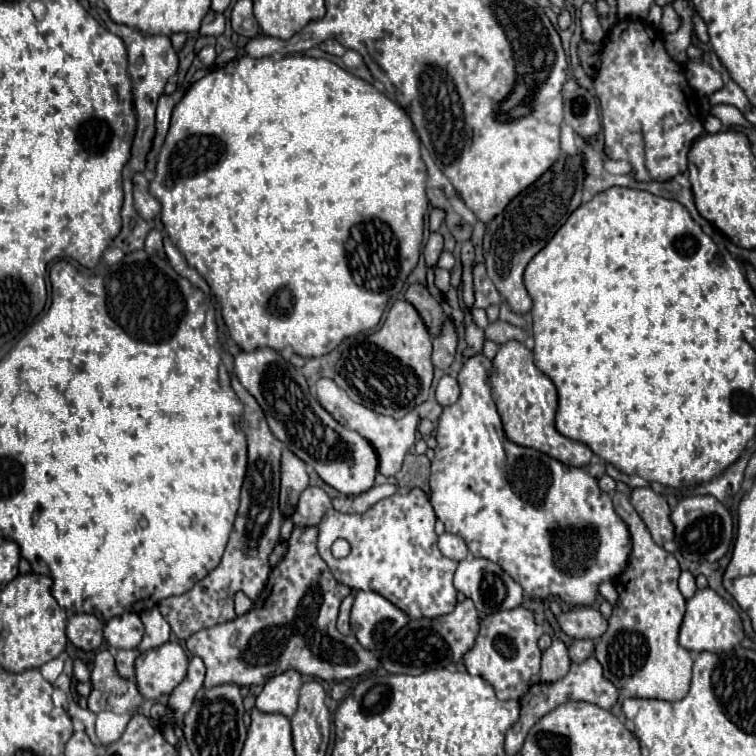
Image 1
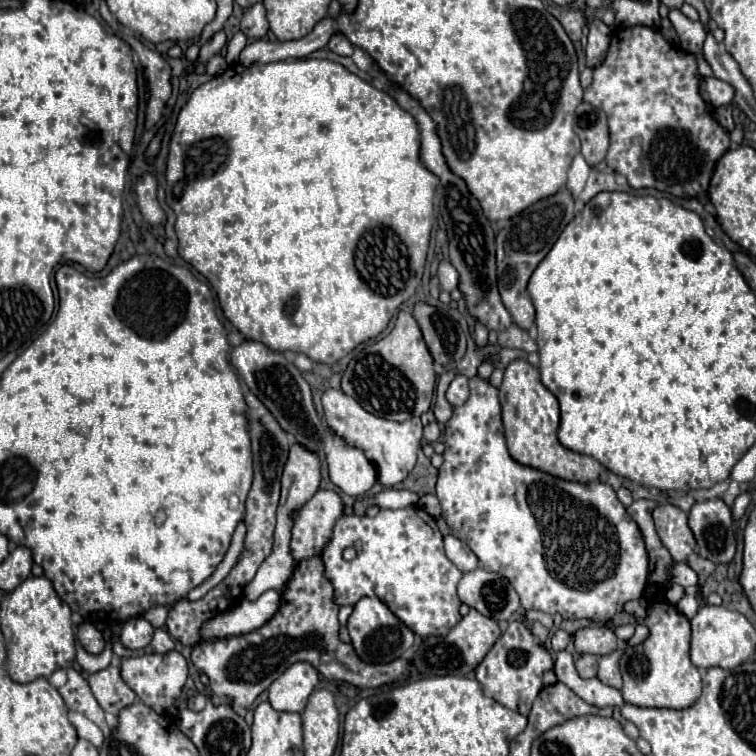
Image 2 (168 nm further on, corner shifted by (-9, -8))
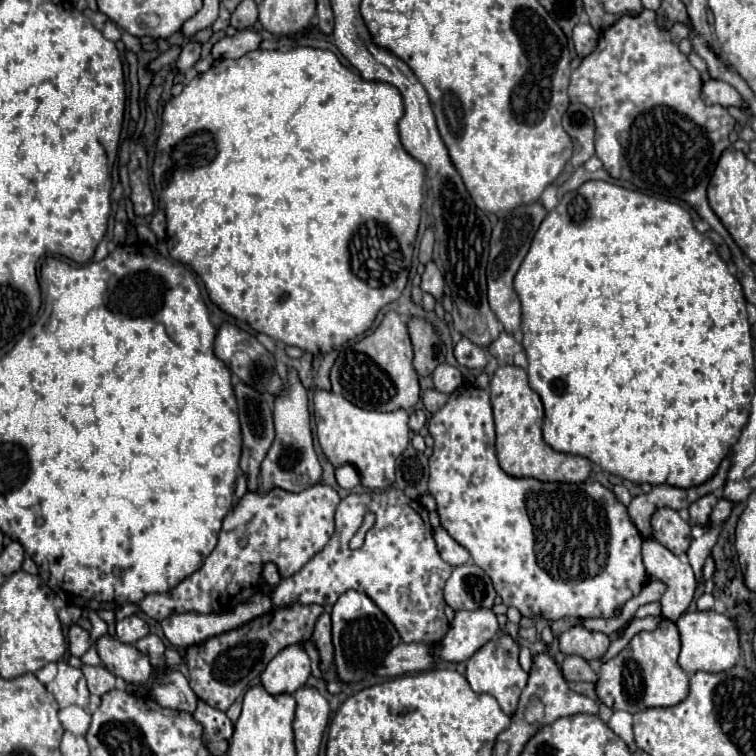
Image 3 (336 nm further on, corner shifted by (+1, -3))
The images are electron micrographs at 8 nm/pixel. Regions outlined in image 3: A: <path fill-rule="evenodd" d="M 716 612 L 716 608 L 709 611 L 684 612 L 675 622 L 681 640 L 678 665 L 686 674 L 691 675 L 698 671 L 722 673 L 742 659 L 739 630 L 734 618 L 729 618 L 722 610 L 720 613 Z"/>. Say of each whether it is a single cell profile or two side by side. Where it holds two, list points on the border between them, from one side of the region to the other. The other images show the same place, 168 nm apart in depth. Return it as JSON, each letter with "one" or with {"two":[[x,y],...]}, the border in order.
{"A":"one"}

